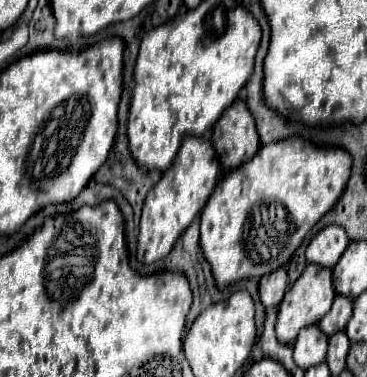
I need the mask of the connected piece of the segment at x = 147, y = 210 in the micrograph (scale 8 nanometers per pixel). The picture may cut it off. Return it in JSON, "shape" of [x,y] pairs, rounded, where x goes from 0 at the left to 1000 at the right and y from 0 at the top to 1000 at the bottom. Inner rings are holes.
{"shape":[[[510,361],[482,403],[477,435],[439,467],[439,477],[411,499],[395,525],[379,626],[373,626],[373,690],[390,700],[428,695],[450,684],[493,615],[526,589],[526,578],[553,557],[564,525],[575,520],[597,462],[597,424],[580,387],[537,361]]]}

